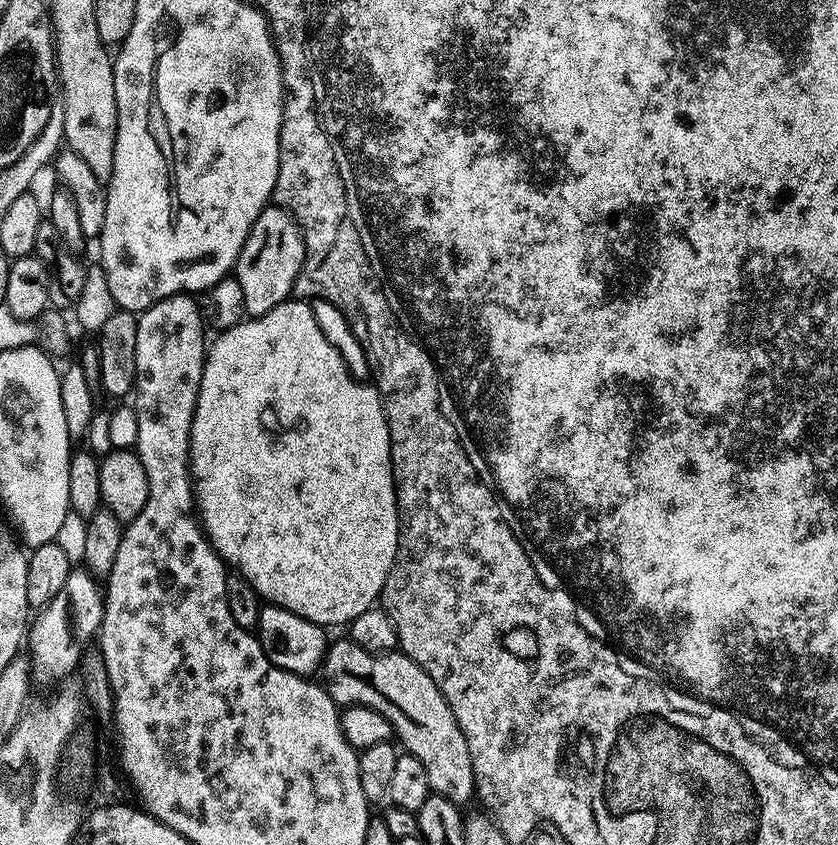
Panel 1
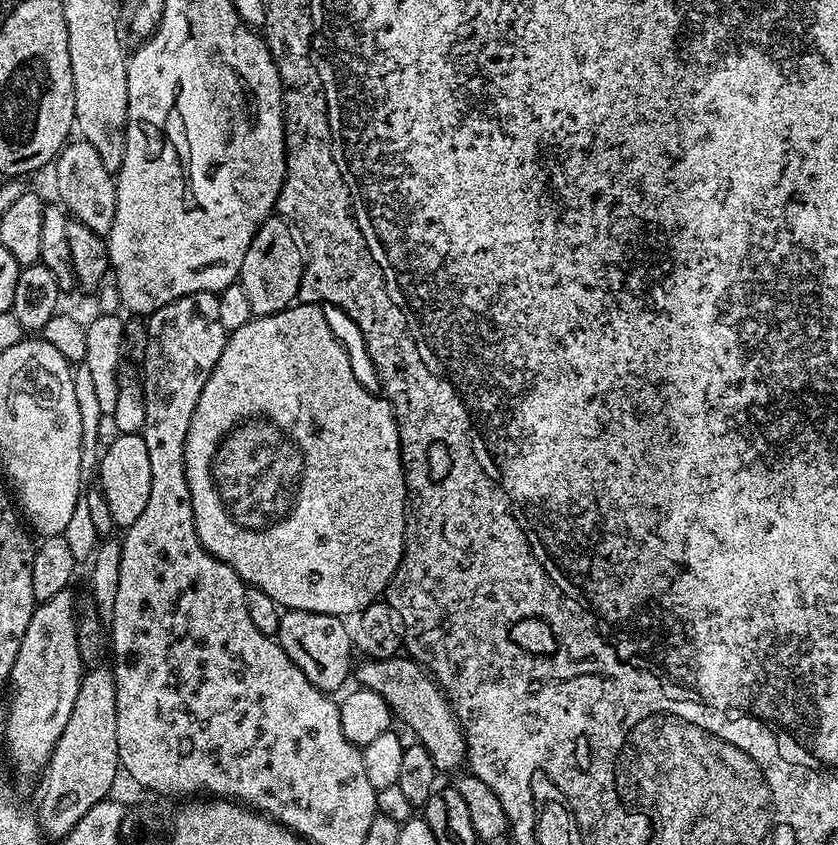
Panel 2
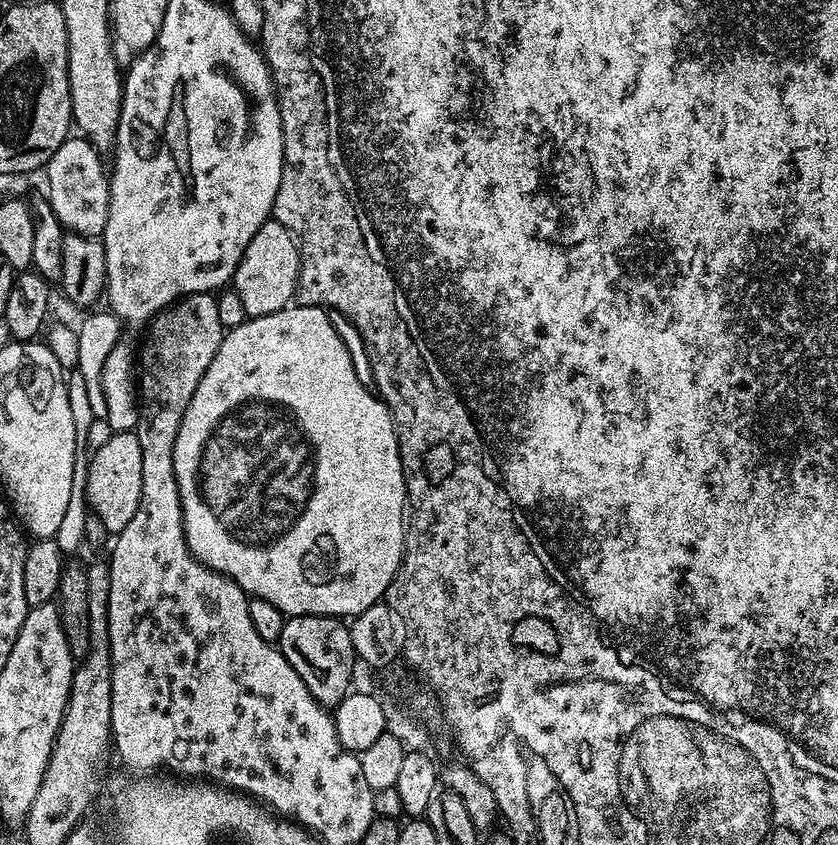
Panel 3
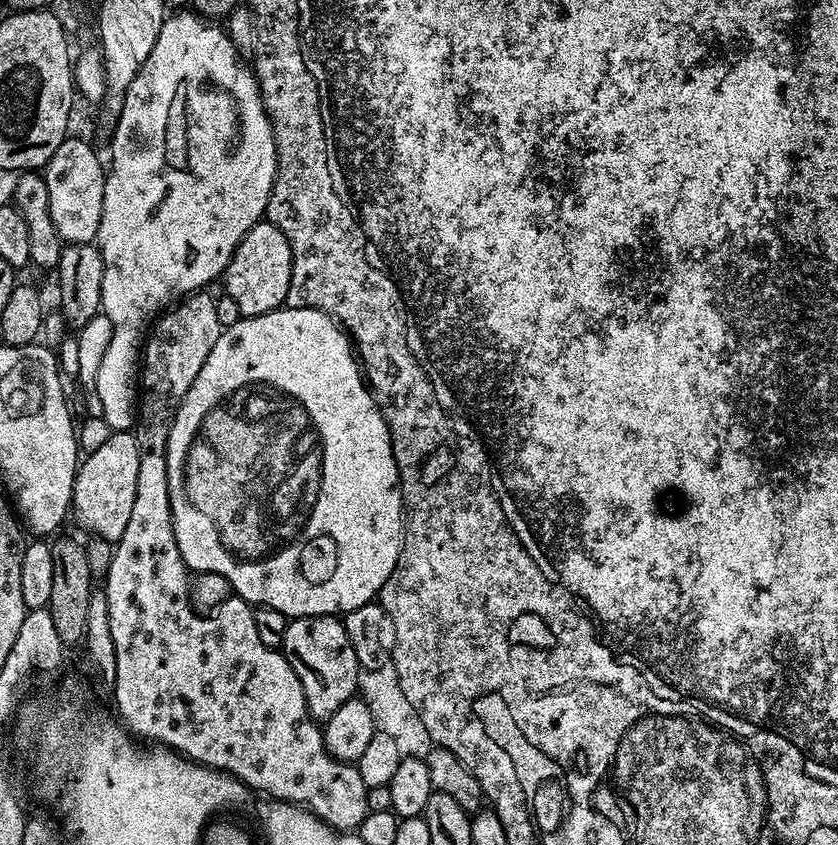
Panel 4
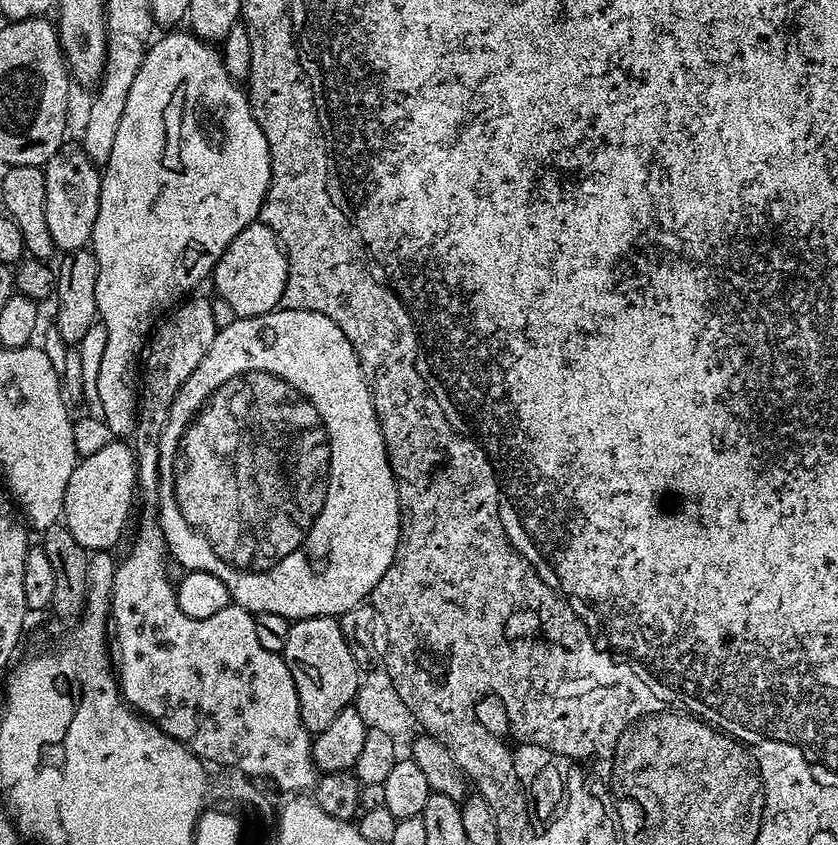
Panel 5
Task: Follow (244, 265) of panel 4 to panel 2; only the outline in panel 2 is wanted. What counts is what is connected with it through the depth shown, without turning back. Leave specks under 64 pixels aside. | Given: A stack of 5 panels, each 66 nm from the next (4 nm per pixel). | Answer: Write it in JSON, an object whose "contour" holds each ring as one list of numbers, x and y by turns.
{"contour":[[269,218,260,225,246,250,246,258,242,258,238,277,242,290,246,290,246,298,250,298,253,317,280,312,299,297,304,262,305,257,293,225,283,218]]}

